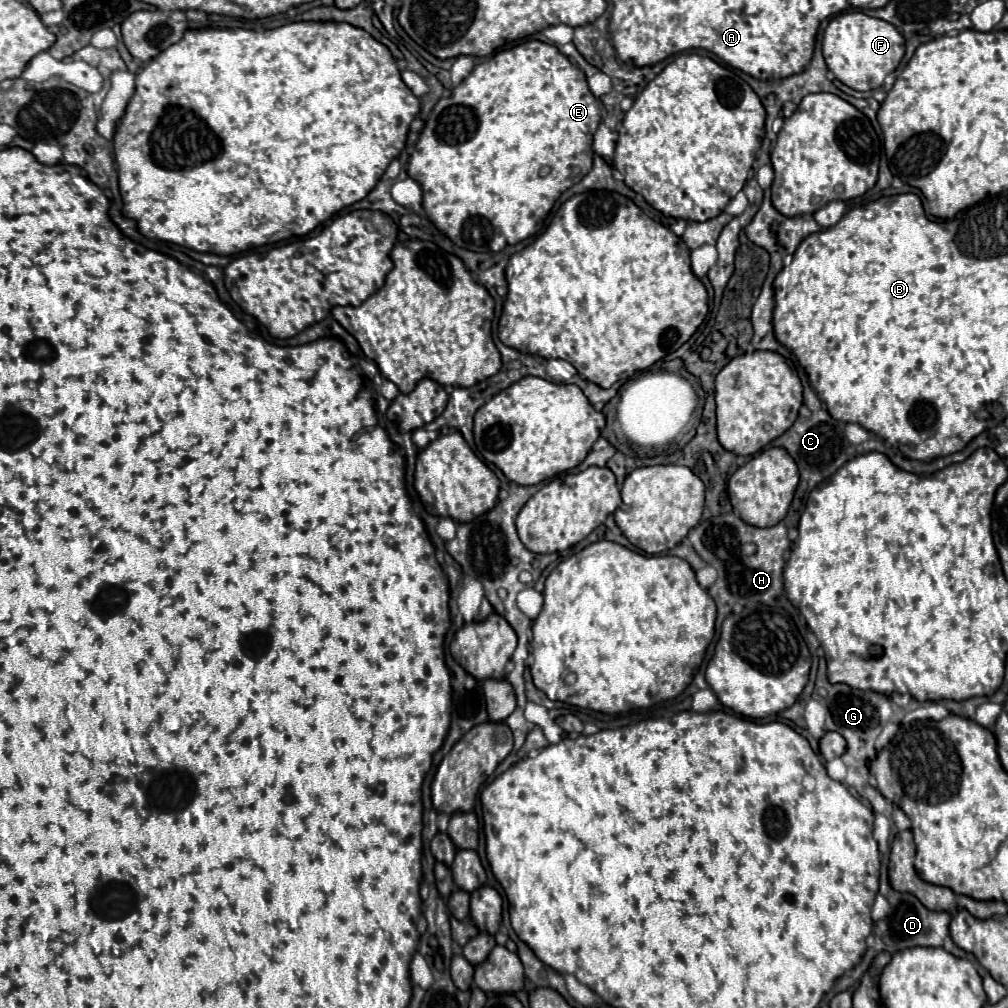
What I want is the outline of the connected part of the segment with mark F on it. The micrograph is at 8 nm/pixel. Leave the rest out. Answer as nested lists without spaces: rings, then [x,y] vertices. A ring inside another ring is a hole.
[[[843,12],[829,20],[823,32],[823,56],[827,68],[845,86],[853,90],[875,90],[883,84],[885,76],[891,74],[905,54],[905,40],[893,24],[871,18],[865,12]]]

